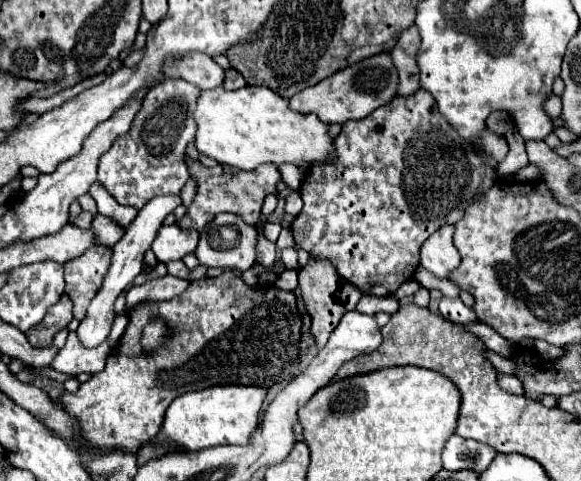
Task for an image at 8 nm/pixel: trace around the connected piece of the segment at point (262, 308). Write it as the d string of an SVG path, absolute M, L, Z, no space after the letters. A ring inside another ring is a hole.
M224 271L214 279L204 277L200 281L192 281L182 295L168 301L140 303L130 309L128 317L130 323L116 351L110 353L104 371L94 373L74 395L62 395L64 409L78 419L82 439L92 443L94 449L122 447L136 453L142 445L150 443L158 435L166 409L180 393L230 383L268 389L270 383L266 383L266 379L292 379L300 367L302 315L298 311L294 291L282 291L274 285L258 291L246 285L234 271ZM154 319L164 319L164 325L168 327L166 343L154 351L146 351L142 347L142 329Z

